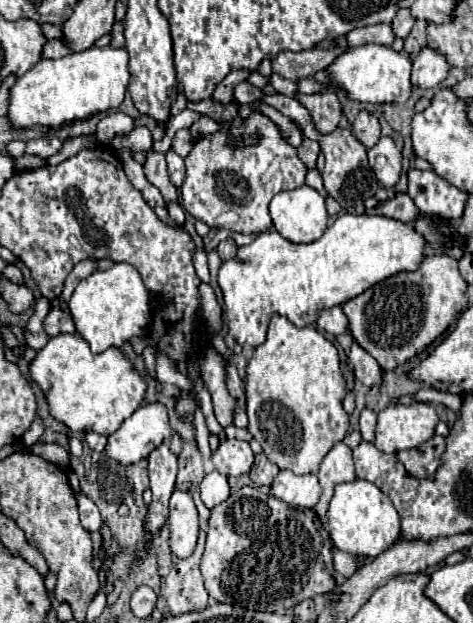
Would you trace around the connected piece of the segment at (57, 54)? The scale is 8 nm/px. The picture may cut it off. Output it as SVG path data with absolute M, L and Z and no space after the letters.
M50 40L44 50L42 50L42 56L46 58L62 58L62 56L68 56L72 50L70 46L66 46L66 40Z

